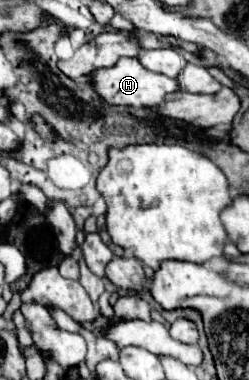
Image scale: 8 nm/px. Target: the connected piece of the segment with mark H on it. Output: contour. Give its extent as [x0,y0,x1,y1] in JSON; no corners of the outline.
[91,58,177,106]

